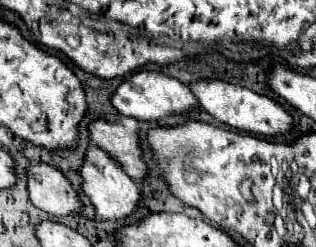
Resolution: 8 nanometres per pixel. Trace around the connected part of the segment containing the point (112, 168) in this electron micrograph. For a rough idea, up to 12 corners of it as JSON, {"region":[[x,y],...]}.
{"region":[[99,147],[79,167],[83,193],[101,219],[139,203],[137,183]]}

